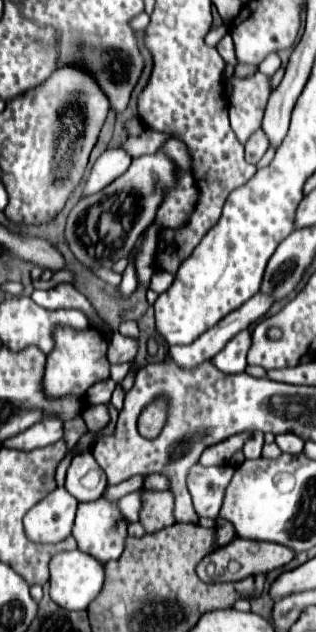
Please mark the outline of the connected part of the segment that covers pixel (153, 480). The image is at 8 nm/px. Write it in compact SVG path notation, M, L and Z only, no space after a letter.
M147 475L147 477L143 477L143 489L163 491L163 489L167 489L167 477L163 477L163 475Z

